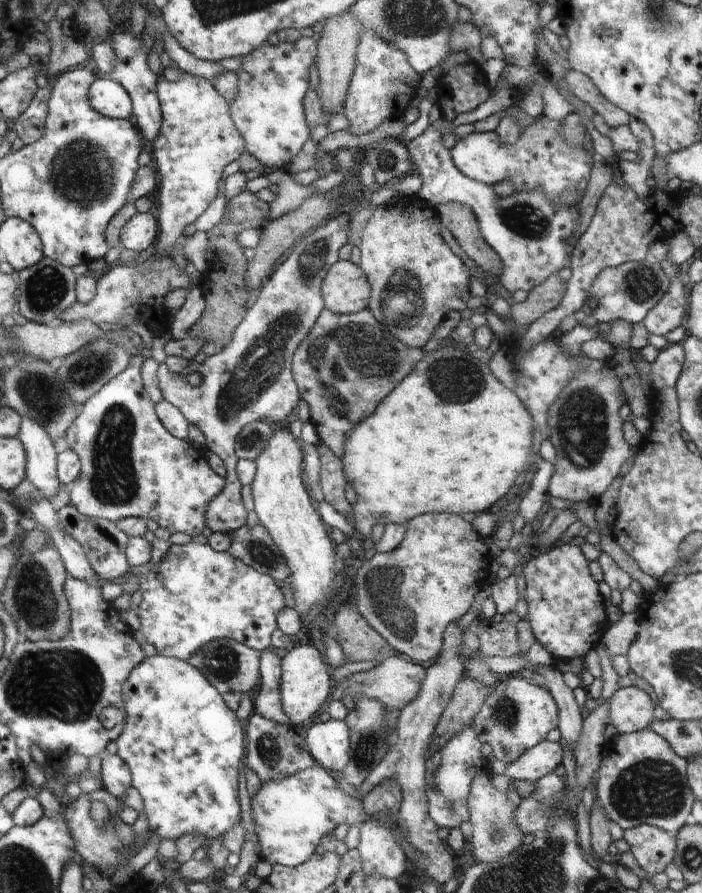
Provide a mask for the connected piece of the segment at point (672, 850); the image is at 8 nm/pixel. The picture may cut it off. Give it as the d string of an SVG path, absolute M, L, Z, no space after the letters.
M641 824L624 830L627 842L638 866L648 874L668 872L676 864L676 847L679 836L652 825Z

